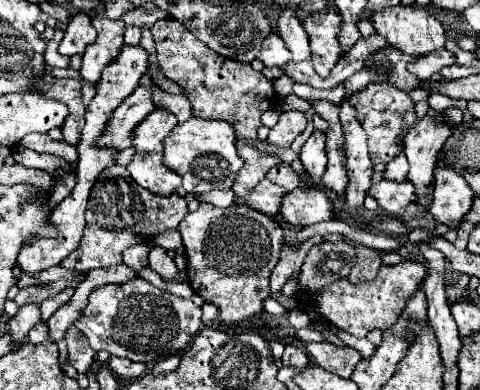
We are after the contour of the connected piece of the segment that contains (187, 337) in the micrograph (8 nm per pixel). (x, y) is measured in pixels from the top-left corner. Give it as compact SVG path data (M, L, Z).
M133 277L125 285L103 285L95 289L73 325L87 337L93 351L109 351L131 361L155 363L187 349L201 329L201 307L191 299L167 293L141 277Z

